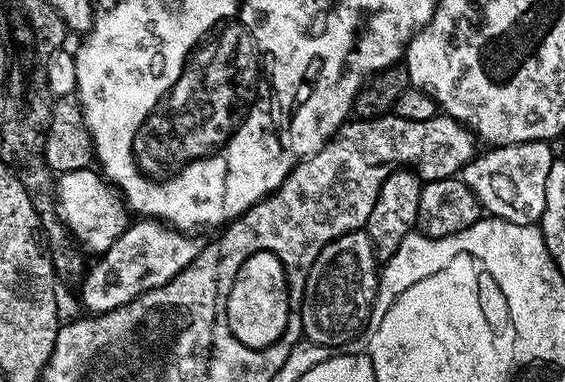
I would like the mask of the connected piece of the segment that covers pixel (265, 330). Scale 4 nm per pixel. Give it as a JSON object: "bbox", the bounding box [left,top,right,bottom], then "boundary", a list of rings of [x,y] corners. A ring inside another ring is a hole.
{"bbox":[224,251,292,350],"boundary":[[[259,251],[248,257],[243,263],[242,269],[239,270],[238,277],[235,279],[225,303],[224,316],[237,344],[260,350],[276,343],[285,331],[286,321],[291,310],[292,304],[288,299],[287,271],[281,259],[272,251]]]}

